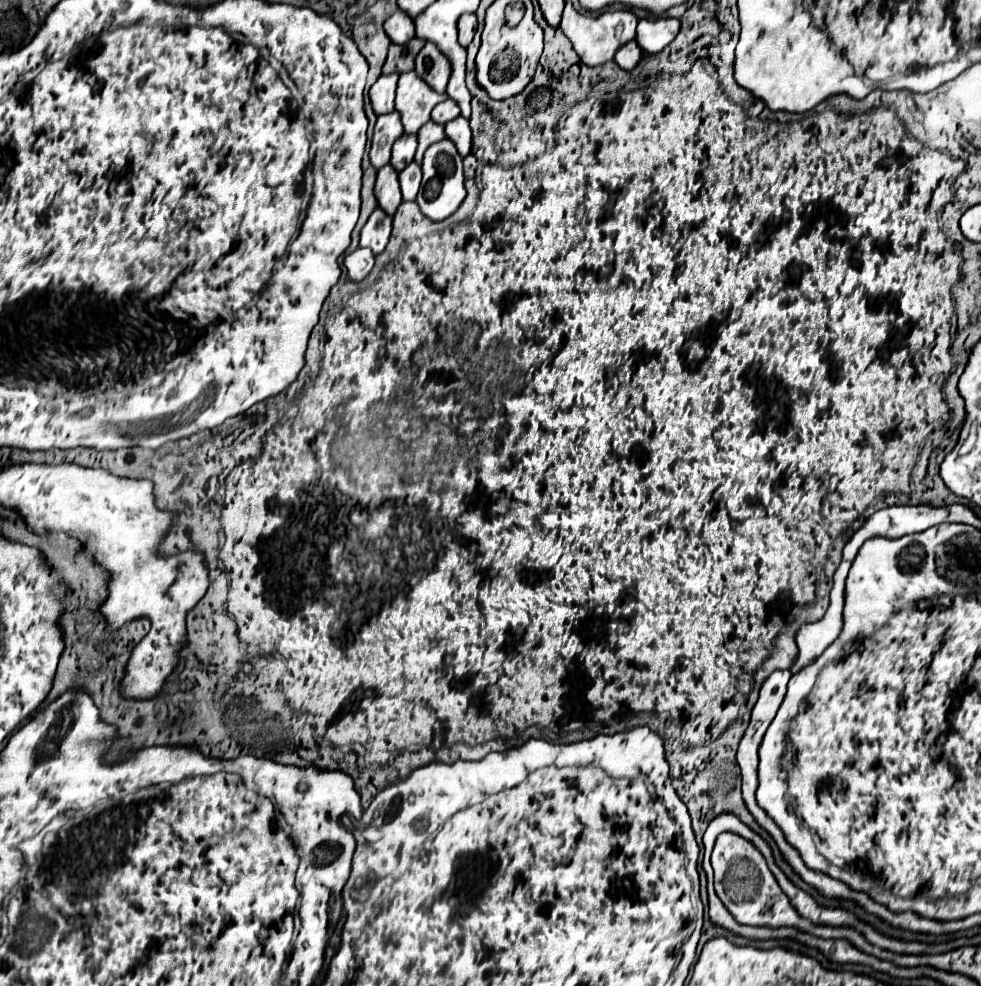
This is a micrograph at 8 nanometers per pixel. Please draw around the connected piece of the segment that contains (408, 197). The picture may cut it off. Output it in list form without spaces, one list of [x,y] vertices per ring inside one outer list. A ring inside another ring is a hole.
[[[416,161],[408,163],[400,171],[400,187],[402,187],[402,197],[404,201],[414,201],[418,191],[420,191],[420,181],[422,181],[422,169]]]

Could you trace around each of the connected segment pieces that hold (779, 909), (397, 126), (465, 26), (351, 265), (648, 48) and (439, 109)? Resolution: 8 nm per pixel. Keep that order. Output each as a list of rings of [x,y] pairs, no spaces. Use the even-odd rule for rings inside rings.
[[[722,833],[714,845],[712,851],[712,867],[714,867],[714,891],[718,893],[720,901],[730,909],[730,915],[740,925],[752,925],[752,927],[794,927],[798,931],[810,933],[823,939],[847,939],[861,951],[868,954],[872,944],[868,943],[864,936],[851,927],[830,927],[824,925],[812,925],[808,919],[802,919],[796,909],[790,905],[788,897],[778,887],[774,875],[768,871],[764,857],[756,851],[752,843],[746,839],[734,835],[734,833]]]
[[[386,113],[378,115],[378,121],[374,125],[374,137],[372,137],[372,149],[370,149],[370,161],[376,169],[386,165],[390,161],[390,149],[394,141],[404,133],[400,113]]]
[[[472,13],[472,15],[462,15],[460,19],[458,19],[458,41],[464,45],[464,47],[468,47],[470,45],[470,41],[472,41],[472,37],[474,37],[474,33],[476,33],[476,15]]]
[[[358,247],[356,251],[352,251],[344,257],[344,265],[346,265],[348,277],[352,281],[362,281],[374,267],[374,253],[366,247]]]
[[[670,17],[640,19],[636,29],[636,43],[644,53],[660,53],[678,35],[680,21]]]
[[[446,99],[446,101],[442,101],[442,103],[438,103],[438,105],[434,107],[432,121],[434,121],[434,123],[440,123],[440,125],[446,125],[448,121],[456,119],[458,115],[460,115],[460,107],[456,105],[456,101]]]

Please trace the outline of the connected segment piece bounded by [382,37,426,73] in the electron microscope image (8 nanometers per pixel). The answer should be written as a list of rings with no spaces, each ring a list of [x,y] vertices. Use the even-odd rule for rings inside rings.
[[[414,37],[412,41],[408,41],[406,45],[390,45],[388,51],[388,59],[382,67],[382,73],[404,73],[404,71],[412,71],[414,69],[414,57],[420,53],[420,49],[424,47],[426,41]]]

